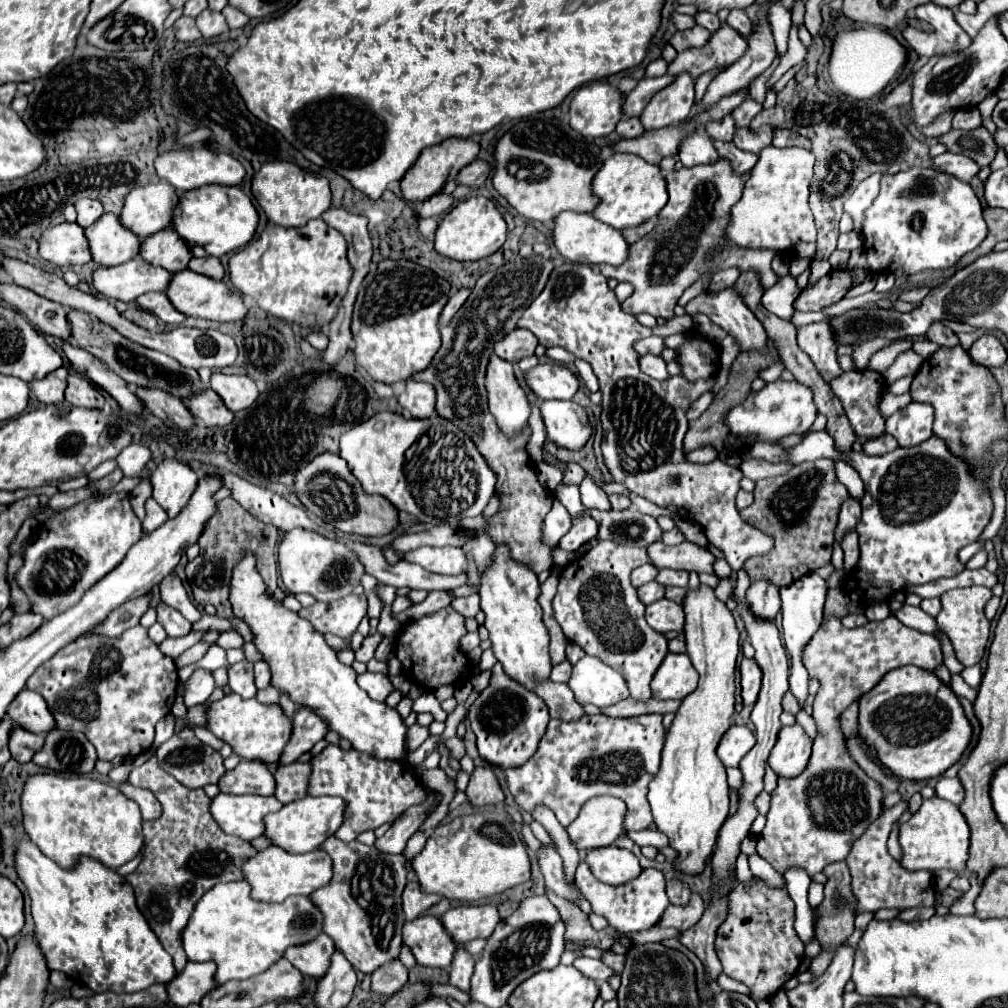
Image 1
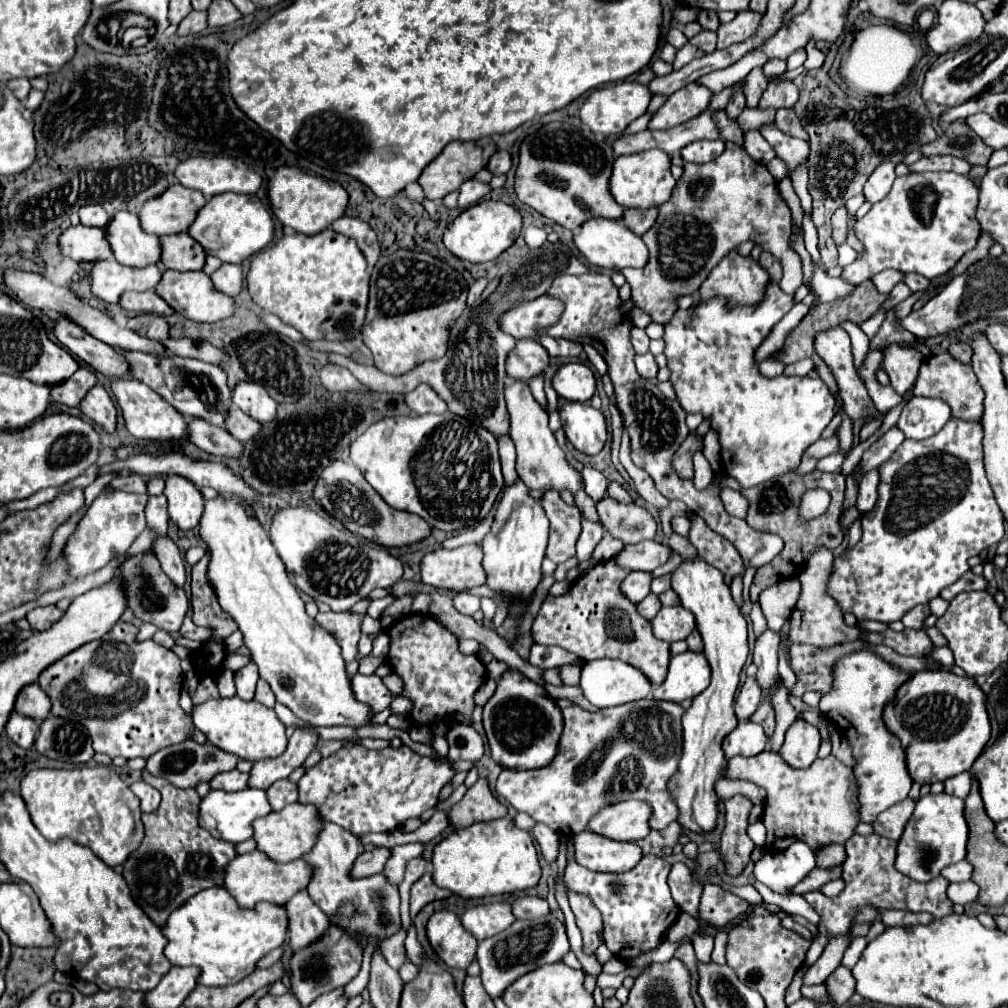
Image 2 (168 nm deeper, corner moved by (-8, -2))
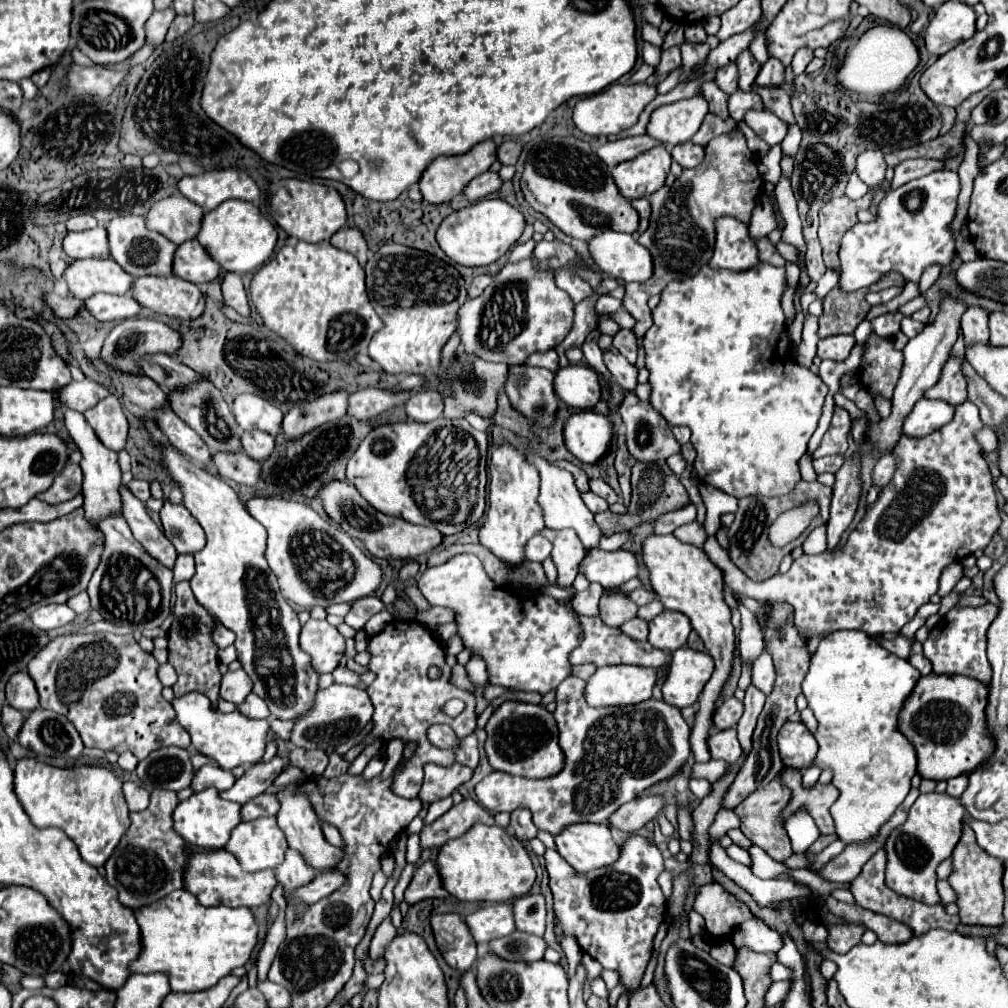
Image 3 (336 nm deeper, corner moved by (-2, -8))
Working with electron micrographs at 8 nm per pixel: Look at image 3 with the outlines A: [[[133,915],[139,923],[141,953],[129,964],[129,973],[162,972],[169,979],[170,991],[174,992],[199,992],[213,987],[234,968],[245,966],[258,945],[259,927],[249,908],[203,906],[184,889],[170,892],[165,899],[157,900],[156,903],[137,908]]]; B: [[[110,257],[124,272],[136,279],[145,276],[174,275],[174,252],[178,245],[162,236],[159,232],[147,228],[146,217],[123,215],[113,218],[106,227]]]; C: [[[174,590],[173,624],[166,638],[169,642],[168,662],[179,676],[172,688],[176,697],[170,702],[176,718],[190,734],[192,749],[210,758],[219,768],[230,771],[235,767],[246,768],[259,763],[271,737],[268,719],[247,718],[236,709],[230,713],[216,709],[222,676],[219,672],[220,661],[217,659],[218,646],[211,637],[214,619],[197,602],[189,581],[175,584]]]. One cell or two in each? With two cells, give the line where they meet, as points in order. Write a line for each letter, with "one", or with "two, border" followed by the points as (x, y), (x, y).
A: one
B: one
C: two, border (176, 697), (183, 695), (187, 691), (195, 690), (203, 694), (215, 708)

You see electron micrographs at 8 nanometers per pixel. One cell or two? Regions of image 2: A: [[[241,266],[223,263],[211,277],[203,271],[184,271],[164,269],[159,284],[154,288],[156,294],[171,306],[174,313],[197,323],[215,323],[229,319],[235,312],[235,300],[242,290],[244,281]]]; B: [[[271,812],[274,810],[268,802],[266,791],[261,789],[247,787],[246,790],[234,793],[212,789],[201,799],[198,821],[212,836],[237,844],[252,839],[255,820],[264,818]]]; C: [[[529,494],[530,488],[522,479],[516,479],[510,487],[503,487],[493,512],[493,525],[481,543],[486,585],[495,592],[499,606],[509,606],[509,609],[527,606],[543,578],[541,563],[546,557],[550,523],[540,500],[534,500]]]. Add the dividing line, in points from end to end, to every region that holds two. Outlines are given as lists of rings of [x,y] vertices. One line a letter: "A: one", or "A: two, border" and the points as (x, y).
A: two, border (210, 277), (212, 284), (217, 289), (233, 298)
B: one
C: one

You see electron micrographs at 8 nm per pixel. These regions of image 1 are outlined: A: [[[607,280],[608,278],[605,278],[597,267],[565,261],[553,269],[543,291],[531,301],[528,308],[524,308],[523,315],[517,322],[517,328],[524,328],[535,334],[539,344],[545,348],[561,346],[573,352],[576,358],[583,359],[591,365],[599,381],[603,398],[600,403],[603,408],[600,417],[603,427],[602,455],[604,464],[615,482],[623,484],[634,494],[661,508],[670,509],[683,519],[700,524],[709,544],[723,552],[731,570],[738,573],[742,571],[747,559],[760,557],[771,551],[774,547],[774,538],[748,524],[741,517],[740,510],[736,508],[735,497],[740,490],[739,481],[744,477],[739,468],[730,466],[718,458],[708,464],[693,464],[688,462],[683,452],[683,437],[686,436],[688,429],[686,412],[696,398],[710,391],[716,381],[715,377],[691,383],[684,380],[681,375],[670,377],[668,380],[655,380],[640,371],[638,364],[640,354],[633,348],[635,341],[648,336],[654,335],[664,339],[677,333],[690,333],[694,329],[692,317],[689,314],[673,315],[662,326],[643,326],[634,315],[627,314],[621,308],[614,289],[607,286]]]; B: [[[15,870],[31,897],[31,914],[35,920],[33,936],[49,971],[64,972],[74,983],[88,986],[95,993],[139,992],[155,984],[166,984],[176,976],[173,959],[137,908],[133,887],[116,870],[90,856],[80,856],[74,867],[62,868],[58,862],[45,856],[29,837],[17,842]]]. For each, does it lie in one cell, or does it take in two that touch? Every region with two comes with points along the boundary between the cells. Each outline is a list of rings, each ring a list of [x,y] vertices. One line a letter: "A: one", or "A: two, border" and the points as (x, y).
A: one
B: one

